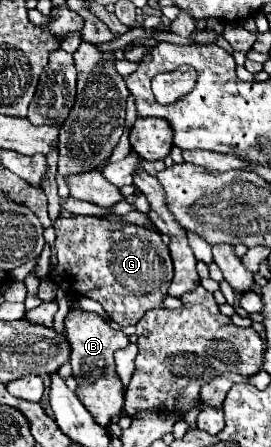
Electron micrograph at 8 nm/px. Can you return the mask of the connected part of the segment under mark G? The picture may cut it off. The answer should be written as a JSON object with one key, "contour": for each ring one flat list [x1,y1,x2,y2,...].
{"contour":[[60,217,54,225,56,229,56,251,58,251,58,269,56,277,66,271,72,277,72,291,74,293,88,293,92,299,96,299,104,311,116,321,120,327,136,325,142,315,150,309,162,309,164,299,168,297,170,287,170,271,174,275,172,257,168,247,164,245,158,231,150,231,140,225,130,223,108,223,98,217]]}

